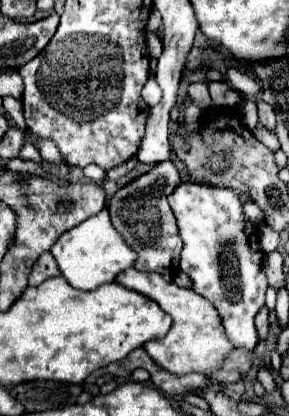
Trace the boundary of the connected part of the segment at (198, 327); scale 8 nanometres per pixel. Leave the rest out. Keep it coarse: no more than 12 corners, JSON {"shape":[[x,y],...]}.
{"shape":[[135,268],[115,282],[173,318],[143,344],[175,376],[209,376],[233,350],[215,306]]}

